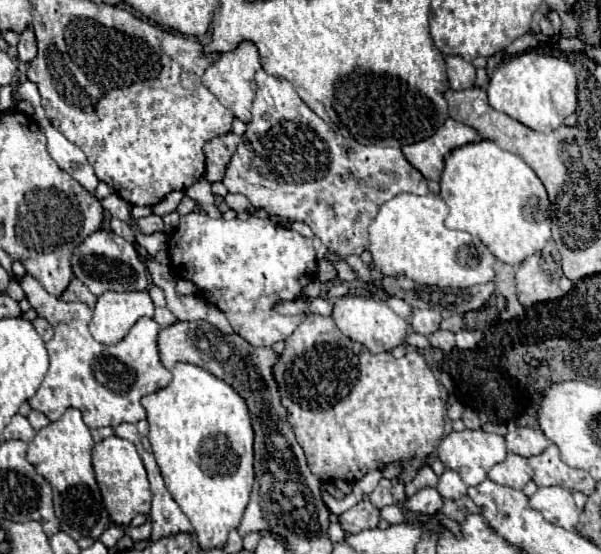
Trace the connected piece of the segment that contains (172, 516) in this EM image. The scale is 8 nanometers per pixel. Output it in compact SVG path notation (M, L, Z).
M122 423L114 431L116 431L118 437L132 441L136 445L136 449L138 449L138 455L144 461L150 489L152 489L152 495L154 495L152 511L150 511L150 521L152 521L152 527L156 529L158 537L176 535L176 533L192 533L192 525L190 525L188 517L180 511L180 507L172 499L172 495L164 487L164 479L162 479L160 469L158 469L158 465L154 461L148 437L140 435L136 425L132 425L132 423Z

